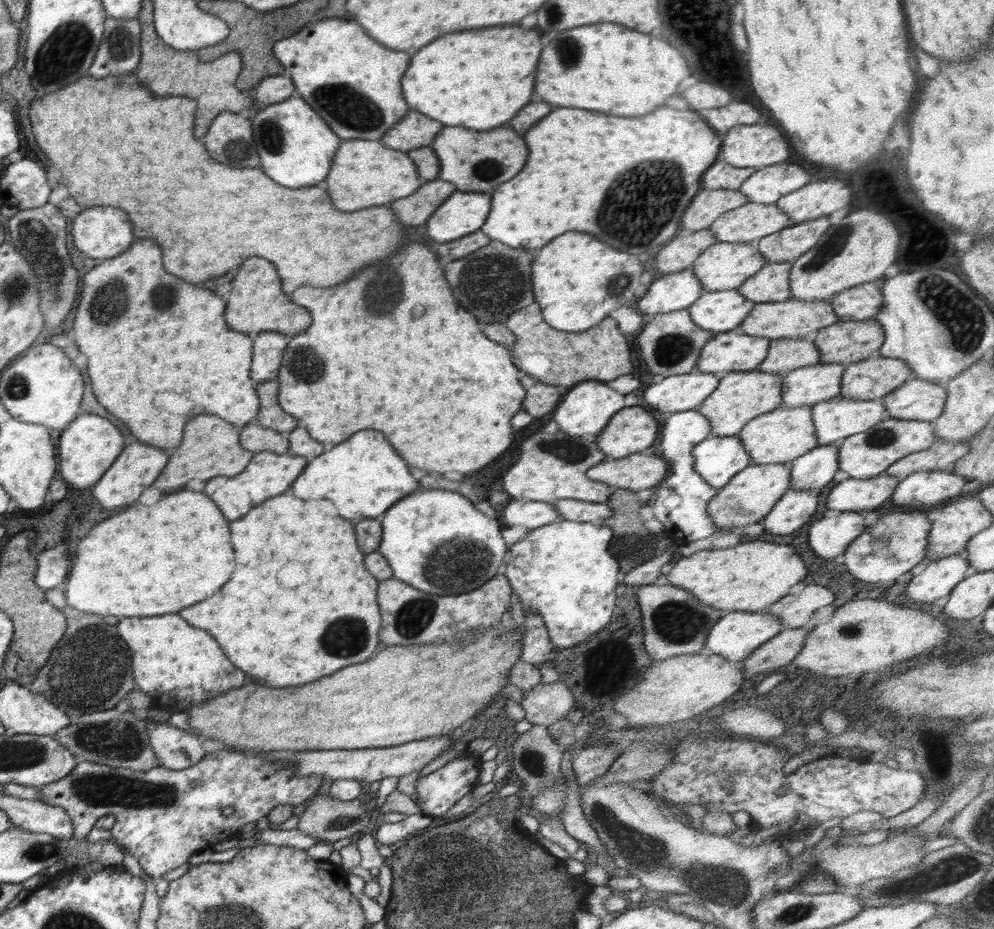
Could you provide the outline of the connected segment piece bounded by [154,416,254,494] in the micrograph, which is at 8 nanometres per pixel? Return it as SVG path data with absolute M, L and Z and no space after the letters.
M196 416L184 428L182 444L172 452L166 470L154 482L154 488L162 492L176 492L192 478L210 480L217 476L236 476L250 462L254 453L238 444L238 428L224 422L218 416Z

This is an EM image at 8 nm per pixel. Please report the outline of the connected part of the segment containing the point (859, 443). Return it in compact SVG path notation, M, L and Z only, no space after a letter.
M884 419L872 428L846 437L839 443L839 469L848 472L848 476L855 479L866 479L884 473L894 461L930 447L938 439L934 430L933 421Z

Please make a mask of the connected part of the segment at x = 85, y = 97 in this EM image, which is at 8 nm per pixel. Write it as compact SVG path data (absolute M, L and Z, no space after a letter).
M136 71L126 76L108 76L106 80L84 76L78 84L62 88L62 92L52 92L42 100L34 100L30 120L40 148L60 170L62 184L70 190L70 196L88 208L118 206L130 212L134 236L138 236L138 240L154 238L162 246L164 268L170 274L196 284L226 274L250 256L260 256L274 262L282 278L283 293L292 294L300 286L328 288L346 282L364 266L384 260L398 252L402 244L408 244L404 226L386 206L340 212L332 206L322 186L282 188L258 168L238 170L214 162L194 138L196 101L184 96L154 100L140 82Z

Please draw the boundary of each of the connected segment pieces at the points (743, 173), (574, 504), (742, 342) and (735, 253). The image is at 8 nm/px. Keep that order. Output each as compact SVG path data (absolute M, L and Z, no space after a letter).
M719 158L708 168L701 179L701 186L710 190L736 190L751 175L756 172L754 167L734 167L724 159Z
M563 499L554 502L554 506L561 515L562 521L600 523L614 515L614 510L609 503Z
M737 330L715 333L703 346L694 370L722 374L757 369L766 358L771 340Z
M756 240L745 243L727 243L717 241L709 246L694 262L690 268L694 271L696 278L702 283L704 292L725 291L728 289L738 289L741 284L756 274L764 263L766 257L759 251Z

